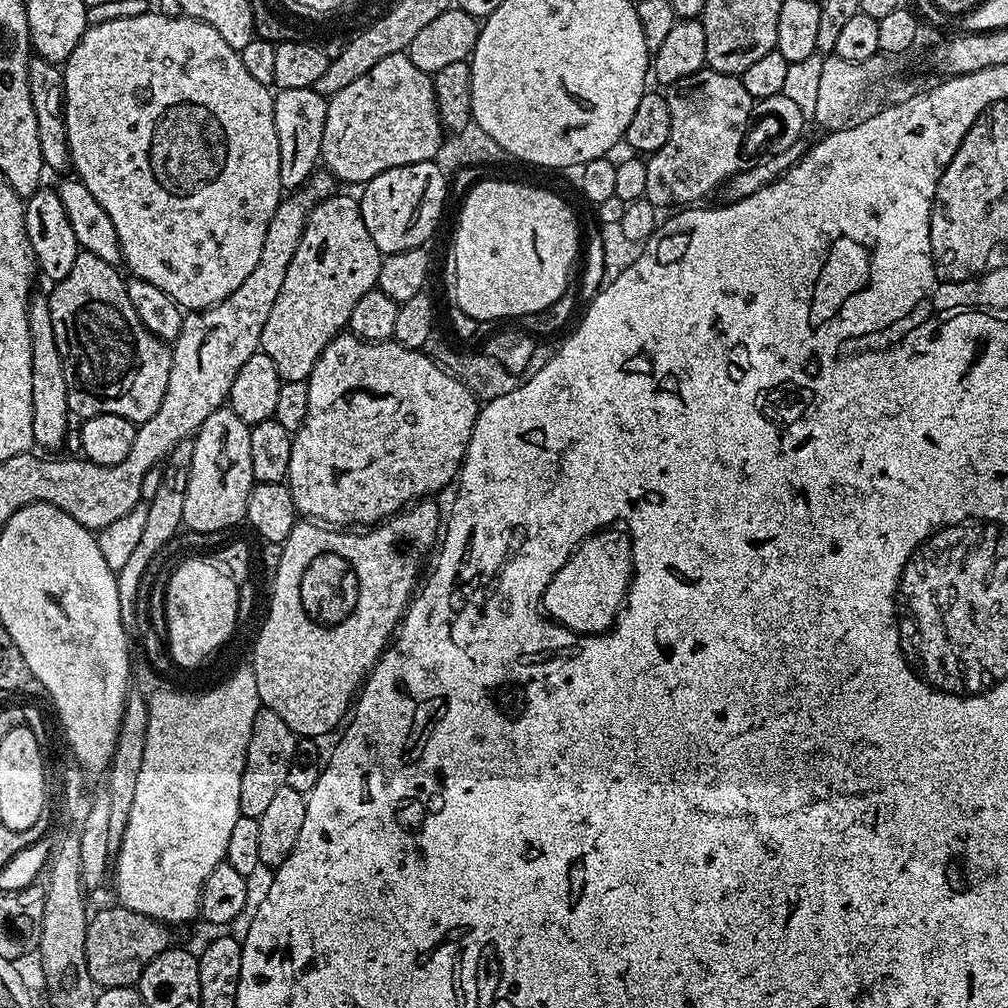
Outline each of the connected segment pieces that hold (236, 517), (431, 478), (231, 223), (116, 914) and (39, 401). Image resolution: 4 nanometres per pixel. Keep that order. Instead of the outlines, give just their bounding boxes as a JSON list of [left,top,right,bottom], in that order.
[[182,406,254,532],[286,330,479,526],[62,12,282,310],[85,905,172,989],[28,295,70,448]]

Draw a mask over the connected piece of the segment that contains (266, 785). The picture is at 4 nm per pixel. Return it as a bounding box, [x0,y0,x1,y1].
[240,707,298,819]

